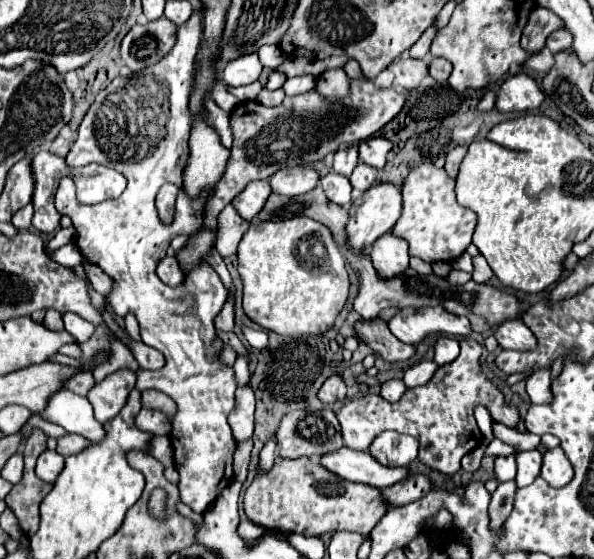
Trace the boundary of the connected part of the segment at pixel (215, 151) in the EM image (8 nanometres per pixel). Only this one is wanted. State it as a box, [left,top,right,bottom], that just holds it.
[184,118,230,196]

